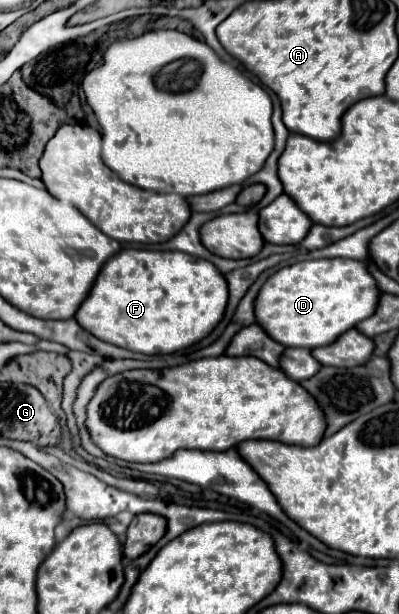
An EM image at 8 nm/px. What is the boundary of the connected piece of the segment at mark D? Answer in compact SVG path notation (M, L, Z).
M314 259L274 273L258 293L258 323L286 347L324 347L374 315L380 299L376 279L356 259Z

